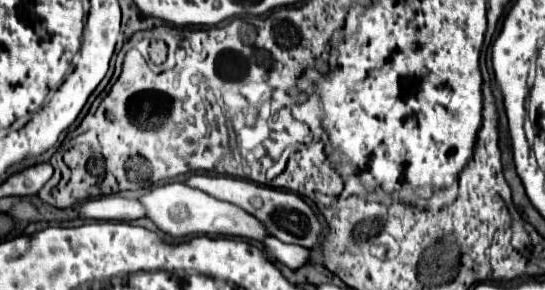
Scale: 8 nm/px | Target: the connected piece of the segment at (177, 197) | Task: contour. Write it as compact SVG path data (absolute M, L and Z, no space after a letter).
M166 183L152 187L146 195L138 199L144 209L146 217L166 235L174 239L182 239L188 235L228 235L228 237L246 237L246 239L262 239L262 235L268 235L262 231L262 225L240 207L234 207L230 203L222 203L198 189L186 187L184 183Z

